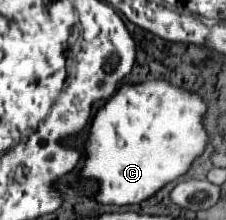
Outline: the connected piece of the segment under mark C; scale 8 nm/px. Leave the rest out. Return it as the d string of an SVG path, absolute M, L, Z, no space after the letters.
M150 80L142 84L124 84L94 116L90 136L84 144L86 164L82 176L100 182L100 192L96 200L102 204L138 204L158 192L164 184L186 174L194 162L204 152L208 134L204 130L204 100L188 90L182 90L166 80Z

